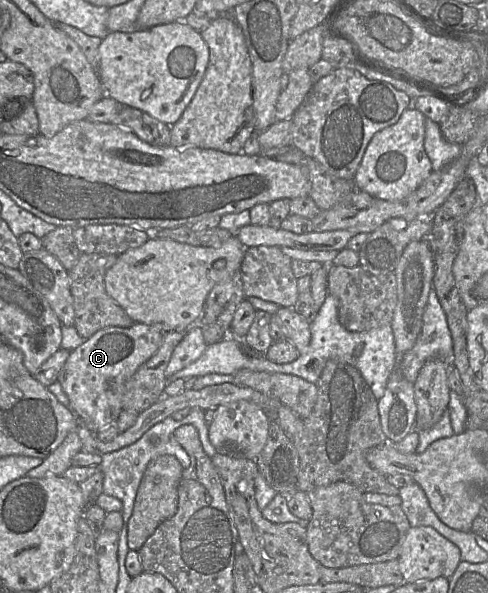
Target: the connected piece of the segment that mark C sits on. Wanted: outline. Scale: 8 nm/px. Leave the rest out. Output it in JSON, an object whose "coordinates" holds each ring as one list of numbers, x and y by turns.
{"coordinates":[[134,322,128,328,103,328,70,352,57,381,69,398,70,410,87,429,97,433,115,425,123,408,109,383,124,383,131,378,138,368,156,353,163,336,164,331,159,326]]}

